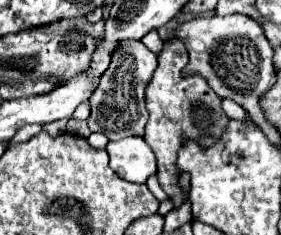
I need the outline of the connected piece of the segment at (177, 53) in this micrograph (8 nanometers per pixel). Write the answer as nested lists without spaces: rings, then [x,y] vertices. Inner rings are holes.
[[[172,37],[164,41],[164,49],[158,53],[158,67],[146,87],[146,109],[150,113],[144,141],[152,147],[158,159],[158,181],[168,197],[178,207],[184,201],[184,193],[178,187],[178,169],[176,169],[176,149],[180,147],[180,133],[188,133],[188,137],[196,137],[196,141],[204,141],[204,145],[212,145],[212,137],[218,137],[228,125],[228,117],[220,107],[220,97],[212,93],[210,85],[202,75],[182,75],[182,69],[188,65],[190,55],[186,53],[186,45]]]

